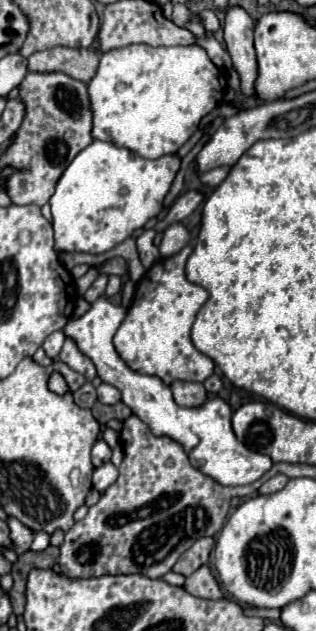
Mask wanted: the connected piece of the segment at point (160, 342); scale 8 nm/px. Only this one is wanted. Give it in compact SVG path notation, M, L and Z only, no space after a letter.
M186 245L176 255L160 259L144 273L138 281L128 315L114 337L114 347L130 369L142 375L154 375L166 385L174 381L202 383L214 373L214 361L200 353L190 339L196 313L210 297L204 287L190 283L184 275L184 265L192 249L194 245Z

